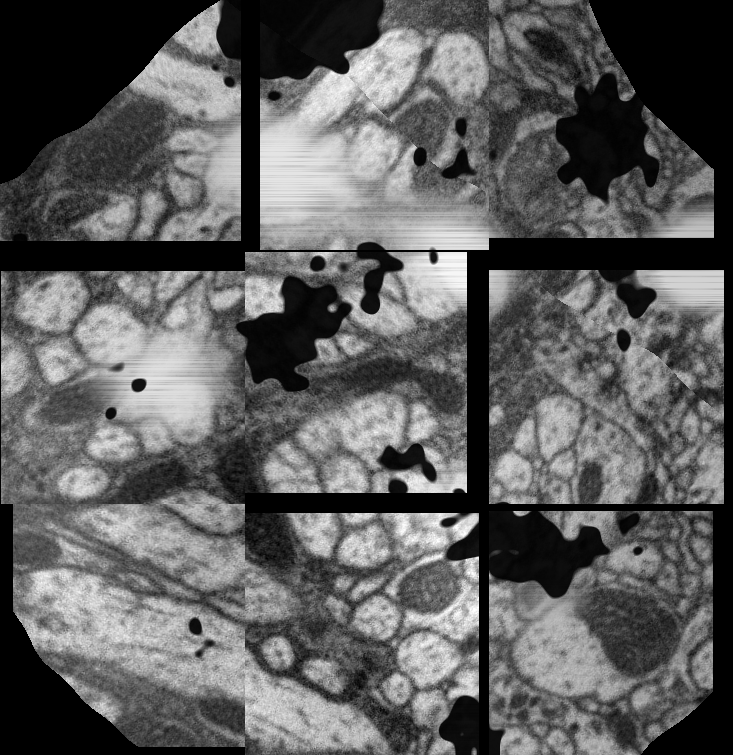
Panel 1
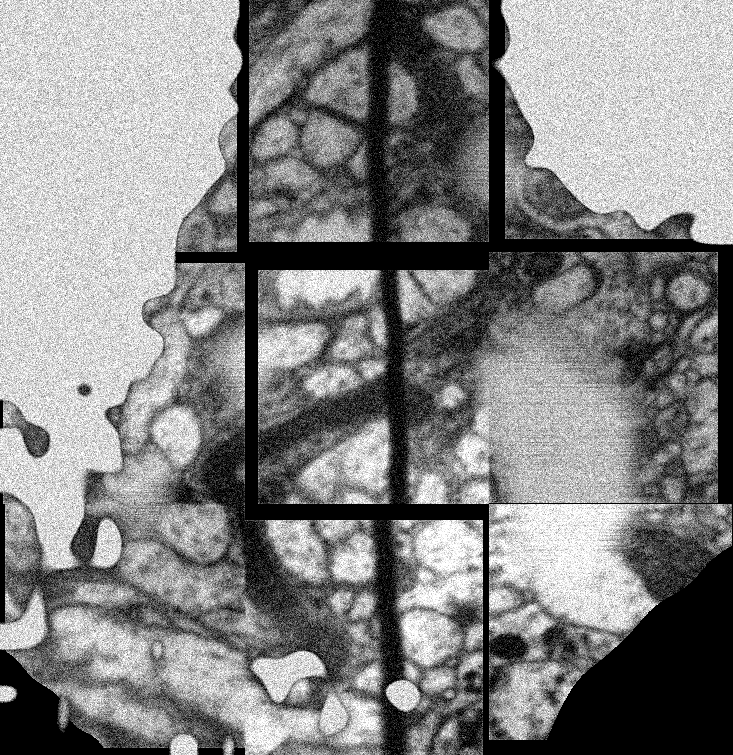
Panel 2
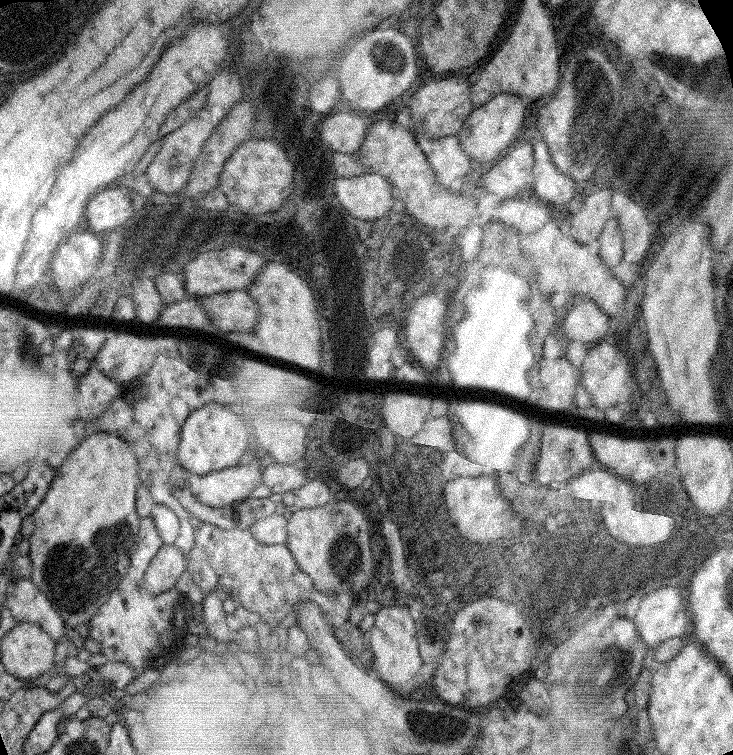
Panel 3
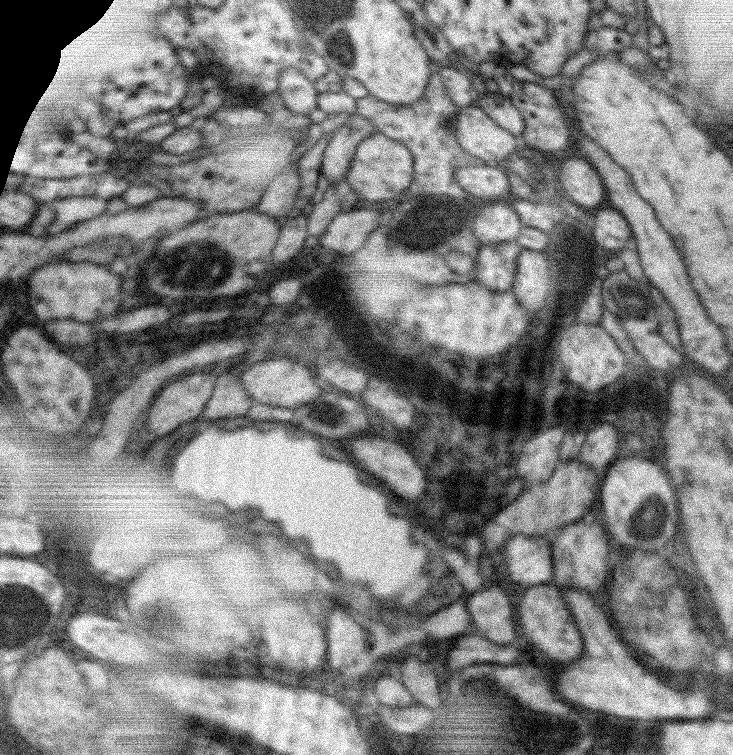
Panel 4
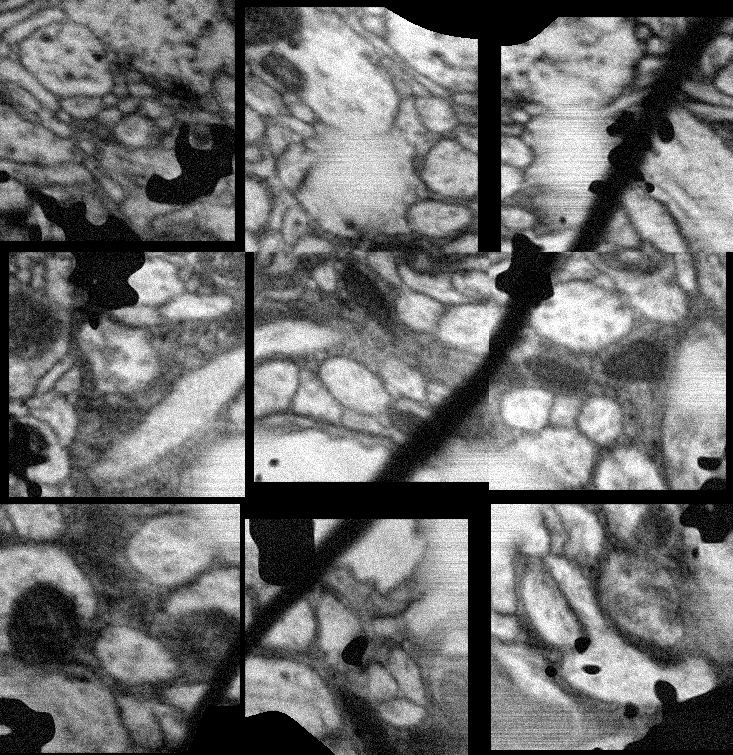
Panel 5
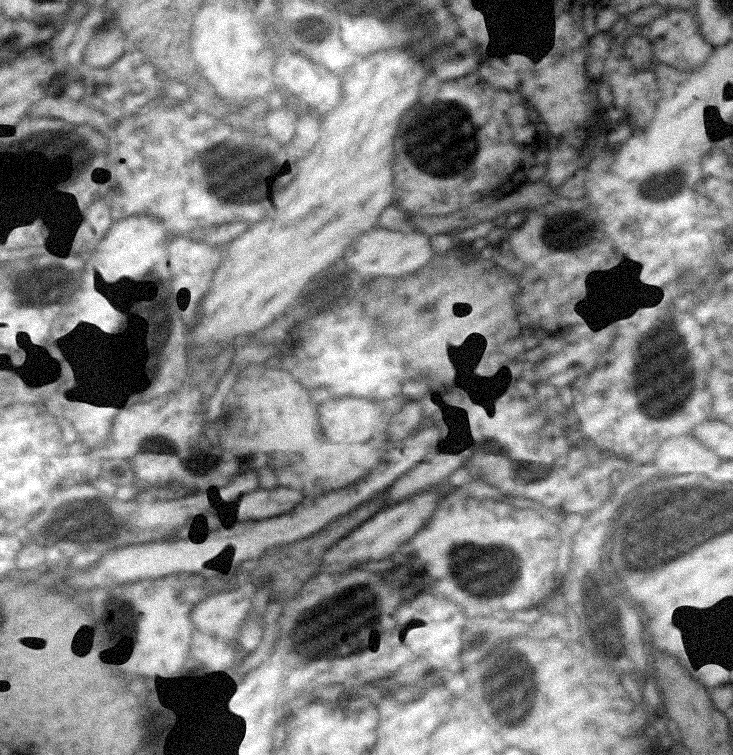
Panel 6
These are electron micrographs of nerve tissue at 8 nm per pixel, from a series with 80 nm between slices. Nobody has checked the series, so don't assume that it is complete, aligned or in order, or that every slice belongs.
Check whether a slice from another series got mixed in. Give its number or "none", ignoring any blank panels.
6

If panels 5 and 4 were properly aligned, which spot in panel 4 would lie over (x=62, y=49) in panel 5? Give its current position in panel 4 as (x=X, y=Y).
(x=128, y=68)

